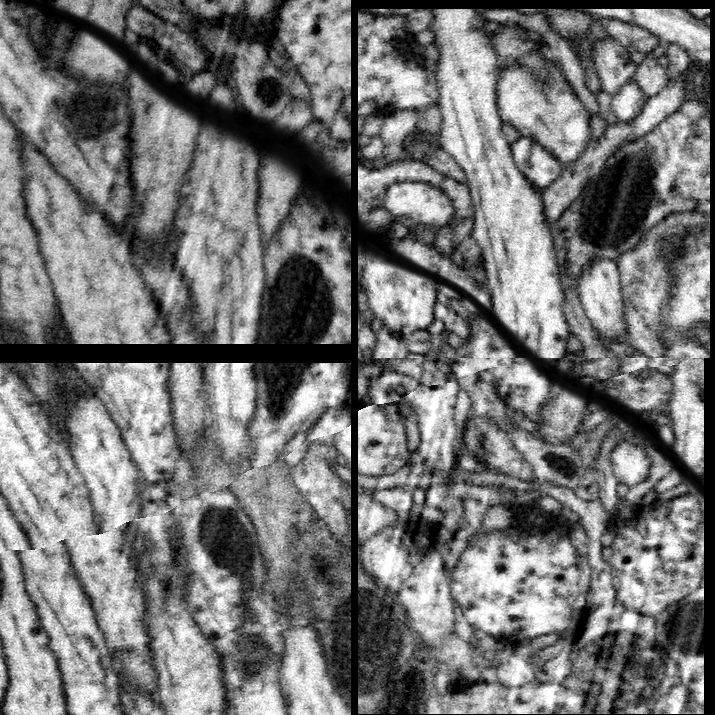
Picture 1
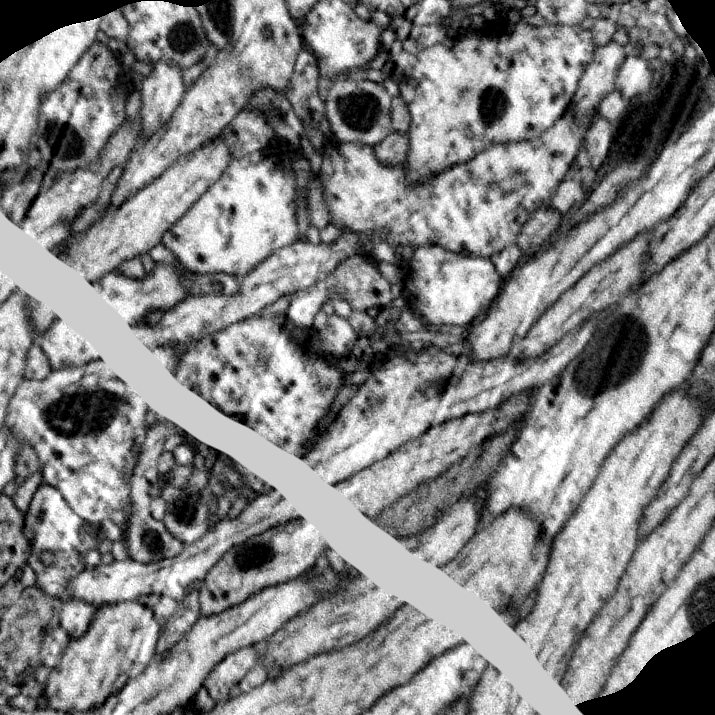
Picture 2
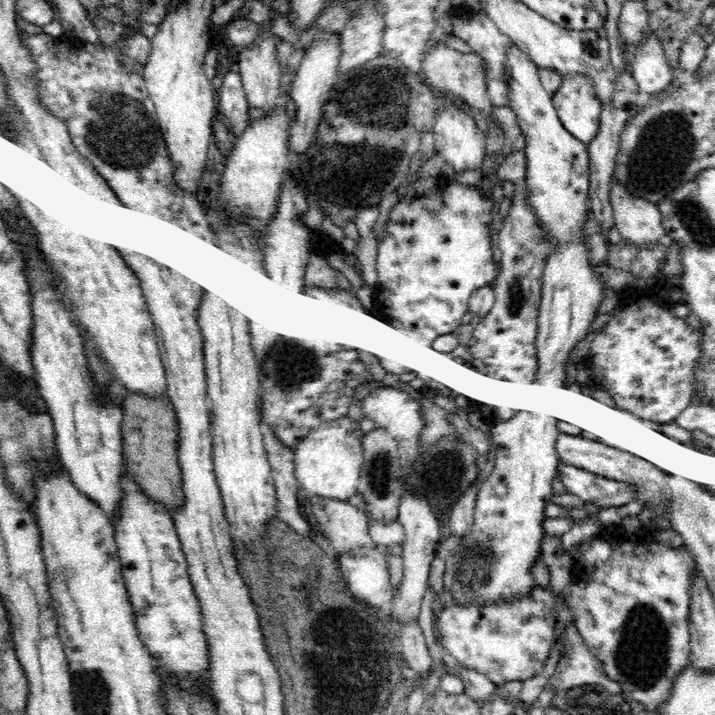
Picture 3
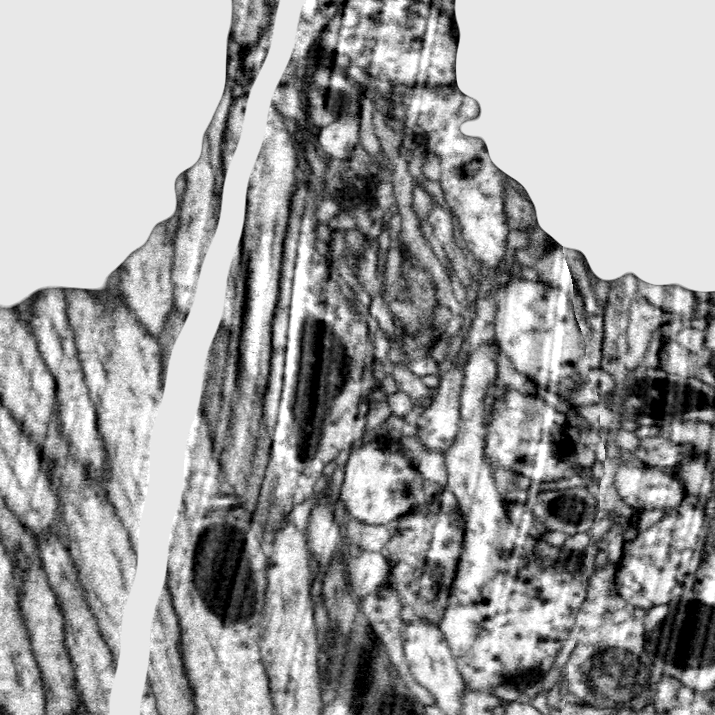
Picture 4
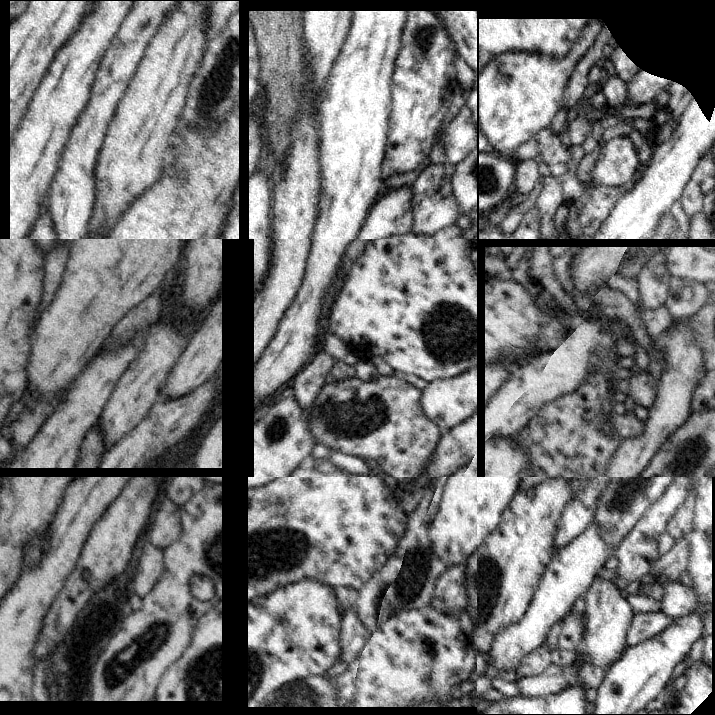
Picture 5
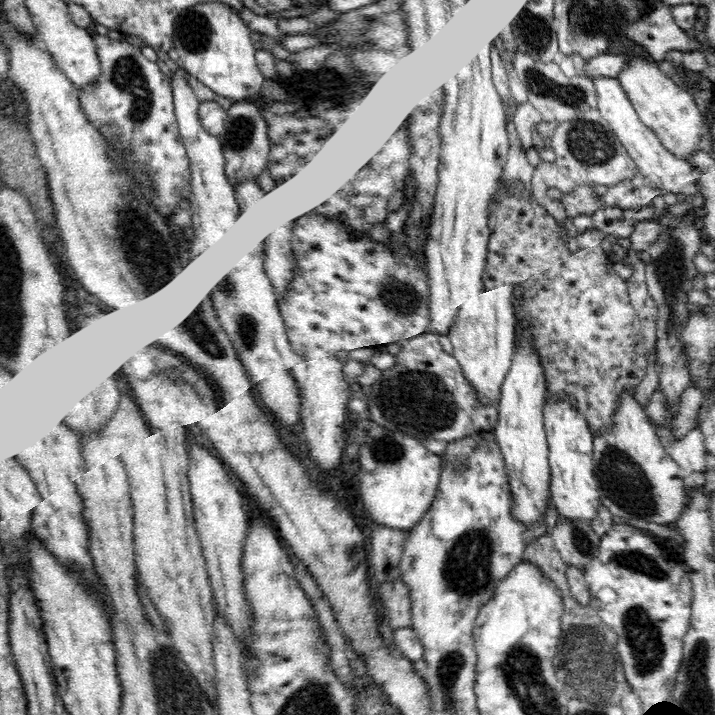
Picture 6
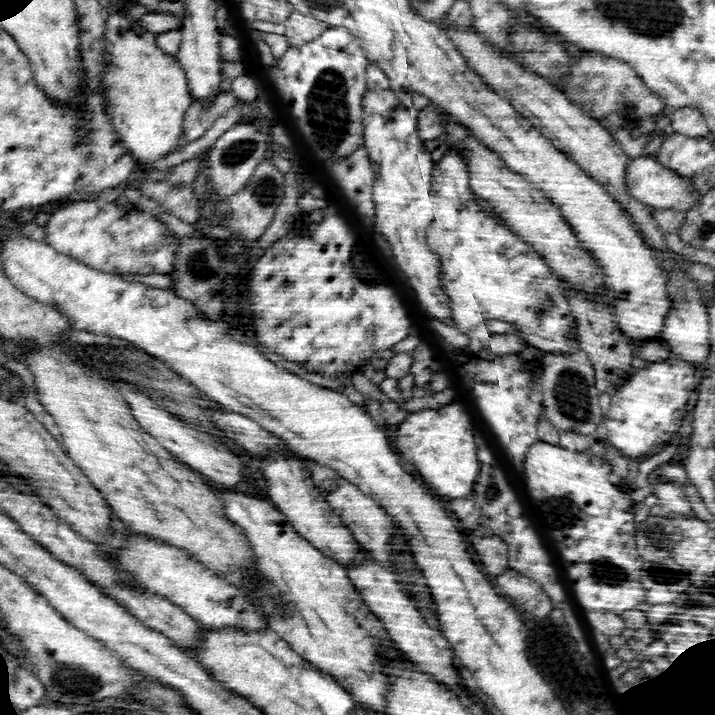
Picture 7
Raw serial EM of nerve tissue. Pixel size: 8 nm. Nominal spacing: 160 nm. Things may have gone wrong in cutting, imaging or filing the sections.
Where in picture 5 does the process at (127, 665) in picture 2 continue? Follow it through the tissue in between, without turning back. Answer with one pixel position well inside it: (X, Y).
(517, 95)

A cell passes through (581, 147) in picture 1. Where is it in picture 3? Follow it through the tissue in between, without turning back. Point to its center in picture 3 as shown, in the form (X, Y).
(543, 43)

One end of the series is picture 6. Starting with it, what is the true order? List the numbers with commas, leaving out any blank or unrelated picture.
6, 5, 7, 2, 4, 1, 3

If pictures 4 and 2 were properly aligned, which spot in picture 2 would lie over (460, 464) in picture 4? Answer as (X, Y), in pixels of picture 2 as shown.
(388, 229)

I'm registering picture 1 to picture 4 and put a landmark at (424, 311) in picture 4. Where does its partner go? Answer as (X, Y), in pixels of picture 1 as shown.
(402, 288)

